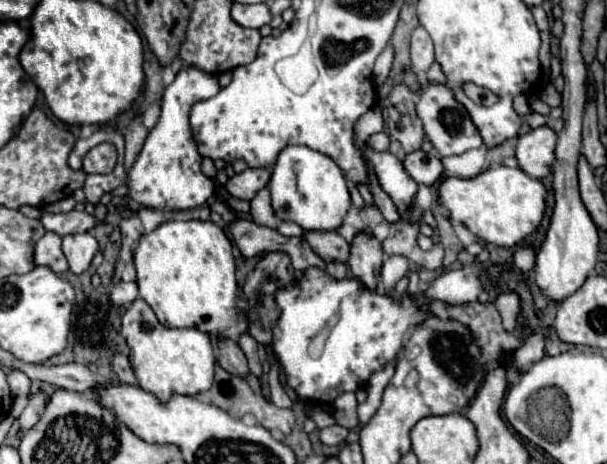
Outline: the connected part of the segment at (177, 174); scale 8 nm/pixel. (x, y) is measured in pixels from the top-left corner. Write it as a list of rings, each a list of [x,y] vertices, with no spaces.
[[[185,66],[177,72],[175,80],[165,88],[163,92],[163,106],[161,106],[161,116],[157,124],[151,128],[135,164],[131,168],[125,168],[123,158],[125,158],[125,146],[123,146],[123,136],[119,130],[107,132],[105,126],[95,130],[89,138],[79,138],[69,154],[69,166],[73,170],[81,170],[81,158],[83,154],[97,146],[99,142],[113,142],[117,148],[117,168],[111,174],[87,174],[85,180],[85,196],[91,204],[97,204],[101,196],[121,184],[129,186],[131,198],[139,202],[141,206],[155,208],[155,210],[189,210],[195,206],[205,204],[213,192],[215,184],[211,178],[207,178],[201,172],[201,154],[197,152],[197,144],[193,140],[193,134],[189,130],[189,108],[193,102],[211,98],[219,92],[219,82],[213,74],[197,68],[197,66]]]

